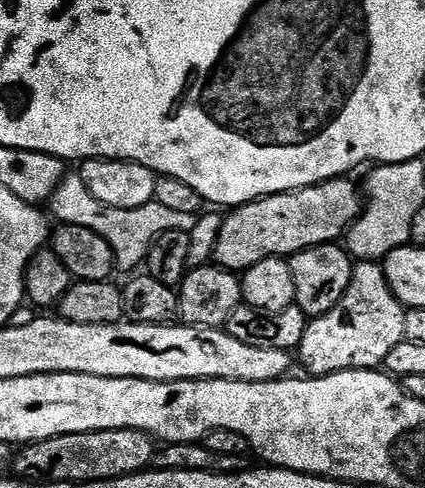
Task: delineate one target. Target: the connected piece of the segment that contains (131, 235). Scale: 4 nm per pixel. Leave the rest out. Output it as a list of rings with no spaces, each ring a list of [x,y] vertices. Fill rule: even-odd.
[[[66,175],[53,195],[48,200],[48,207],[54,212],[55,222],[63,225],[75,225],[76,227],[88,227],[88,231],[96,231],[108,247],[112,247],[114,260],[119,266],[138,265],[145,262],[150,245],[164,231],[184,231],[193,234],[198,217],[195,215],[183,215],[180,211],[172,211],[169,207],[160,207],[160,203],[152,200],[144,207],[135,209],[121,209],[120,207],[108,207],[108,203],[100,203],[88,187],[84,187],[81,176]]]

